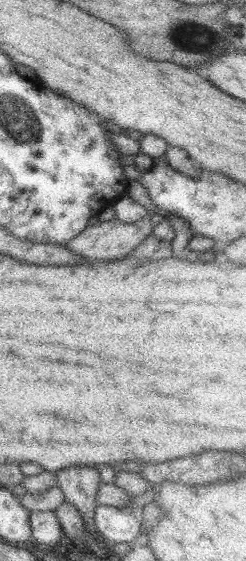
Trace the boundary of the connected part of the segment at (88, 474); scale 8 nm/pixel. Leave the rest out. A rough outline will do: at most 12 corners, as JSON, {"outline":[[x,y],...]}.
{"outline":[[97,467],[56,473],[64,500],[93,524],[98,508]]}

